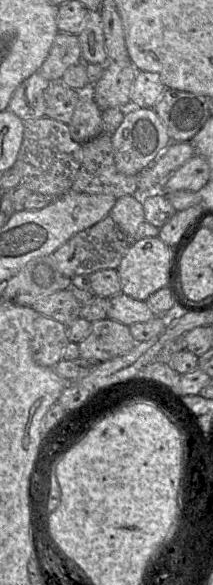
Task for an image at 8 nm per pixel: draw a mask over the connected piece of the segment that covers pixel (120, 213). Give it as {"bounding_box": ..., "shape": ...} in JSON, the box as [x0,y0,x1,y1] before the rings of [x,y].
{"bounding_box":[110,194,145,240],"shape":[[[136,194],[119,197],[110,216],[129,238],[135,240],[138,227],[145,221],[142,198]]]}

